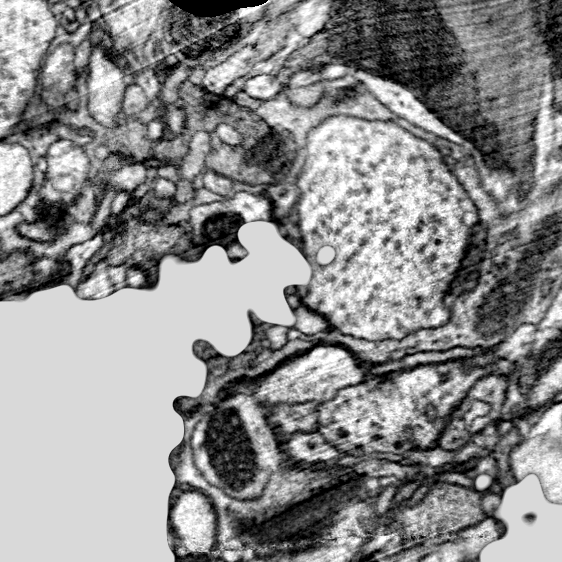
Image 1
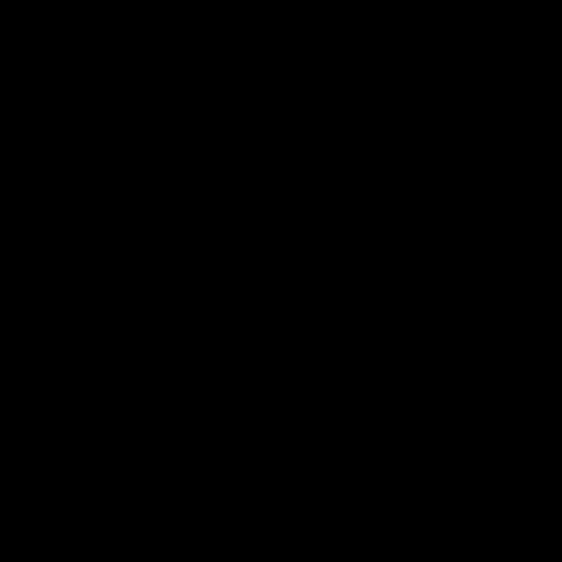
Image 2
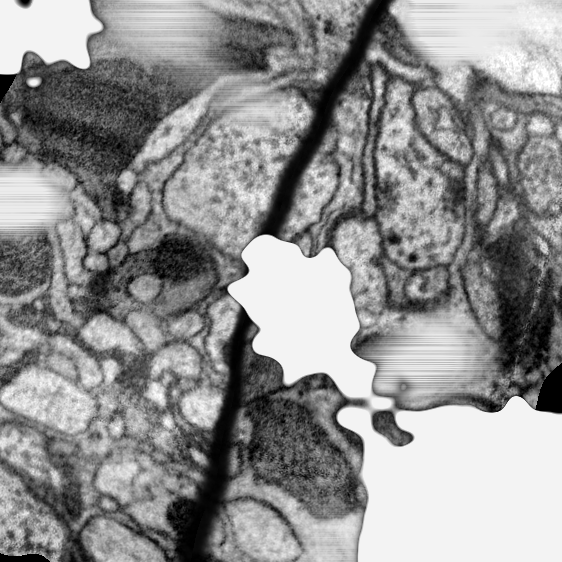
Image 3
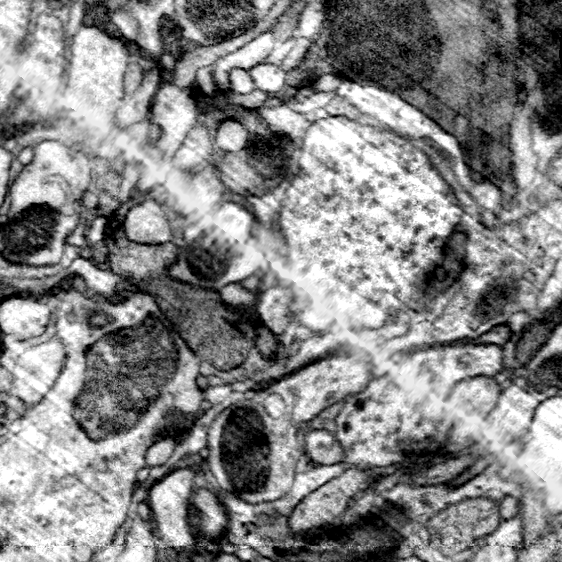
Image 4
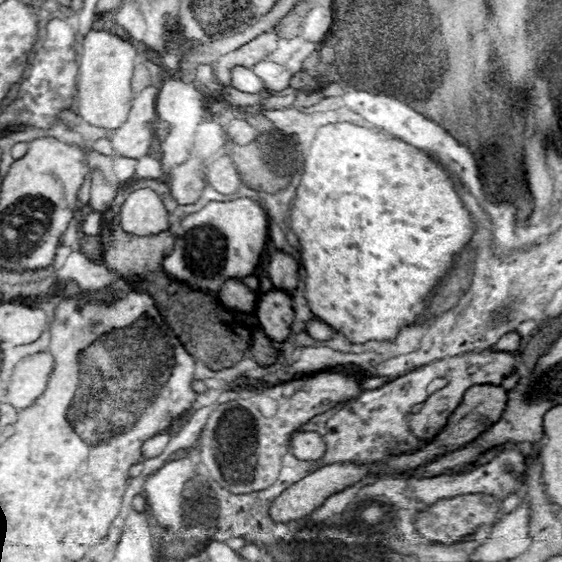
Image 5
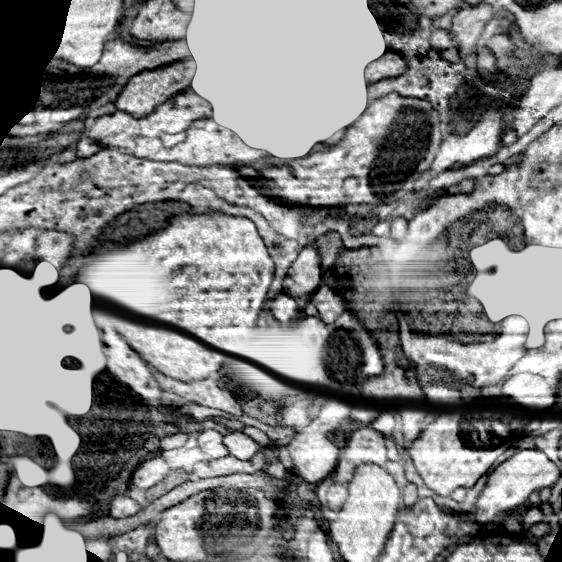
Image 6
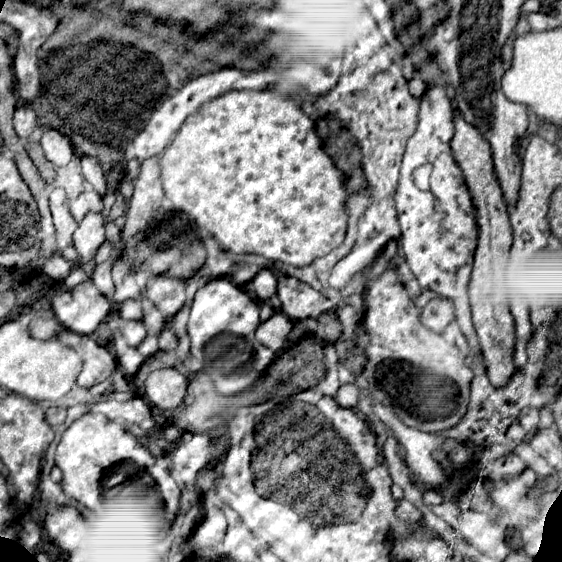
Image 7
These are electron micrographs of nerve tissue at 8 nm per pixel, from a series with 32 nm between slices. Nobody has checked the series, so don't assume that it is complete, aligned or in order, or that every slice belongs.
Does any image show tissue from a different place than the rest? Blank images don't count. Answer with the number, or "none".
none

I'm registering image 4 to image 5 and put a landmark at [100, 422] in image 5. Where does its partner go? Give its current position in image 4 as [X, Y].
[107, 420]

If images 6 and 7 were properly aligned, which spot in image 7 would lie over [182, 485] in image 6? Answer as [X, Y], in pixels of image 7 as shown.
[42, 178]

